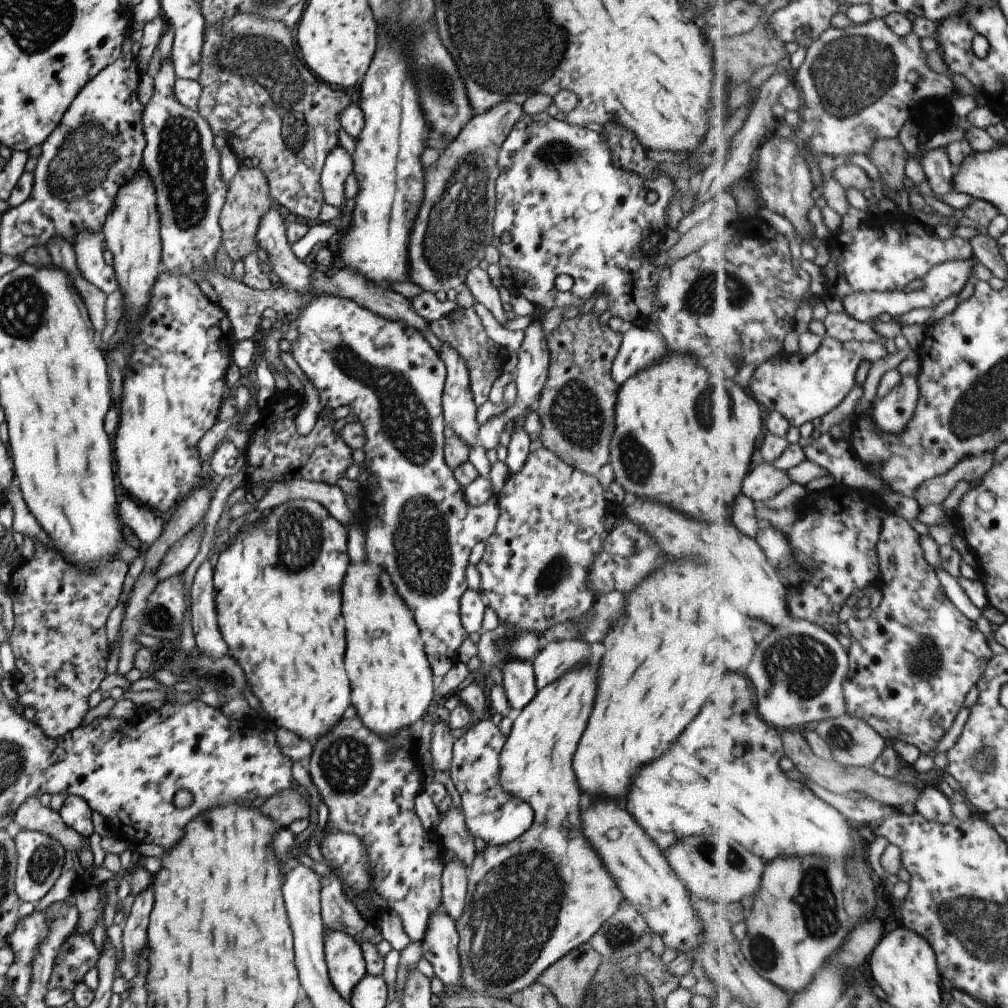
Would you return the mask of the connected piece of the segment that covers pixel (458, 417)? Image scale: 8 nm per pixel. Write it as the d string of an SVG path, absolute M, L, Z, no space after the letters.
M441 342L438 351L447 370L442 404L445 424L454 430L454 435L466 442L469 449L477 446L479 440L478 420L476 420L476 403L474 402L468 366L456 348Z

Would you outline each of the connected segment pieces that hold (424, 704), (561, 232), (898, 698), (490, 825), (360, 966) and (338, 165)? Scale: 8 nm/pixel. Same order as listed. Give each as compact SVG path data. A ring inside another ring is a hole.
M352 564L342 590L342 616L346 620L344 666L352 684L352 704L364 726L386 740L420 724L434 698L433 670L414 615L382 566Z
M542 111L534 116L523 113L520 120L512 126L510 134L502 143L500 154L496 159L496 166L498 167L498 176L495 180L495 218L493 220L494 238L492 238L492 245L498 249L500 254L499 268L503 276L503 286L510 292L511 296L523 296L526 300L535 304L538 308L544 310L551 310L552 308L566 308L567 306L581 307L588 298L592 296L598 297L600 294L608 296L608 306L610 312L614 316L620 316L625 322L630 322L639 318L643 313L649 314L654 306L656 298L655 289L659 279L660 268L654 266L654 260L660 254L658 244L668 232L666 226L666 210L672 204L674 196L676 195L676 187L674 186L673 178L665 174L656 178L656 180L644 180L638 174L626 172L622 168L616 168L612 158L610 158L610 150L608 144L604 142L604 138L600 133L588 130L583 126L570 126L567 121L557 120L555 117L550 116L547 111ZM649 192L656 192L658 200L654 204L648 204L646 201ZM502 234L510 234L512 242L502 242ZM558 274L569 274L574 284L569 291L561 292L556 289L556 276Z
M893 513L884 519L884 534L880 540L881 576L884 579L879 583L883 600L867 619L852 615L847 618L852 644L850 674L844 682L844 696L850 714L868 720L874 727L880 722L896 722L894 730L878 728L878 731L891 741L904 740L915 745L920 752L929 754L954 726L958 714L966 708L966 696L982 680L996 655L976 621L970 620L948 598L936 568L926 560L922 538L907 518Z
M487 716L470 728L464 736L455 739L450 764L450 778L461 796L461 808L466 828L472 836L482 838L487 846L500 846L522 836L533 821L533 810L528 802L506 794L500 784L499 754L506 742L498 725Z
M325 930L323 936L328 976L334 990L350 1000L354 986L367 973L360 944L342 930Z
M339 144L326 157L321 172L320 184L326 204L341 208L344 206L347 200L344 198L344 183L352 172L353 159Z

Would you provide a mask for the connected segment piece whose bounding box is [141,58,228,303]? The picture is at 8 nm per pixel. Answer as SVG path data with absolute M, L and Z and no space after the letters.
M171 58L161 60L160 70L154 76L153 95L142 110L142 132L146 138L146 146L142 154L141 168L146 172L146 176L150 176L156 190L159 233L162 241L161 255L166 270L176 272L178 276L192 278L208 299L218 303L216 290L210 286L206 278L202 278L202 272L208 268L215 268L214 256L222 242L219 216L228 192L228 184L222 180L220 174L221 151L214 146L215 134L198 111L186 108L176 100L174 94L176 79Z

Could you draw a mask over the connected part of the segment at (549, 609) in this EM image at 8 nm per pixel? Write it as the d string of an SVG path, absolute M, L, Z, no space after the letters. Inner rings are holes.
M544 447L530 453L520 472L509 475L497 497L500 516L496 528L486 540L484 554L477 564L480 590L499 624L543 635L553 626L580 618L592 608L596 598L594 592L588 590L586 578L608 536L604 521L609 508L598 480L598 475L590 476L572 468Z

